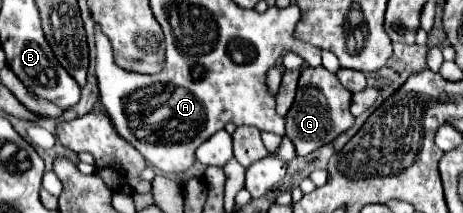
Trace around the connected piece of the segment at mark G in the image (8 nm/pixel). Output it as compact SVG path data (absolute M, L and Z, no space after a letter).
M323 66L301 70L295 102L285 114L285 136L293 142L297 156L307 156L315 152L319 146L333 142L339 134L347 132L353 126L355 116L349 112L351 98L353 94L343 88L337 76L327 72Z

